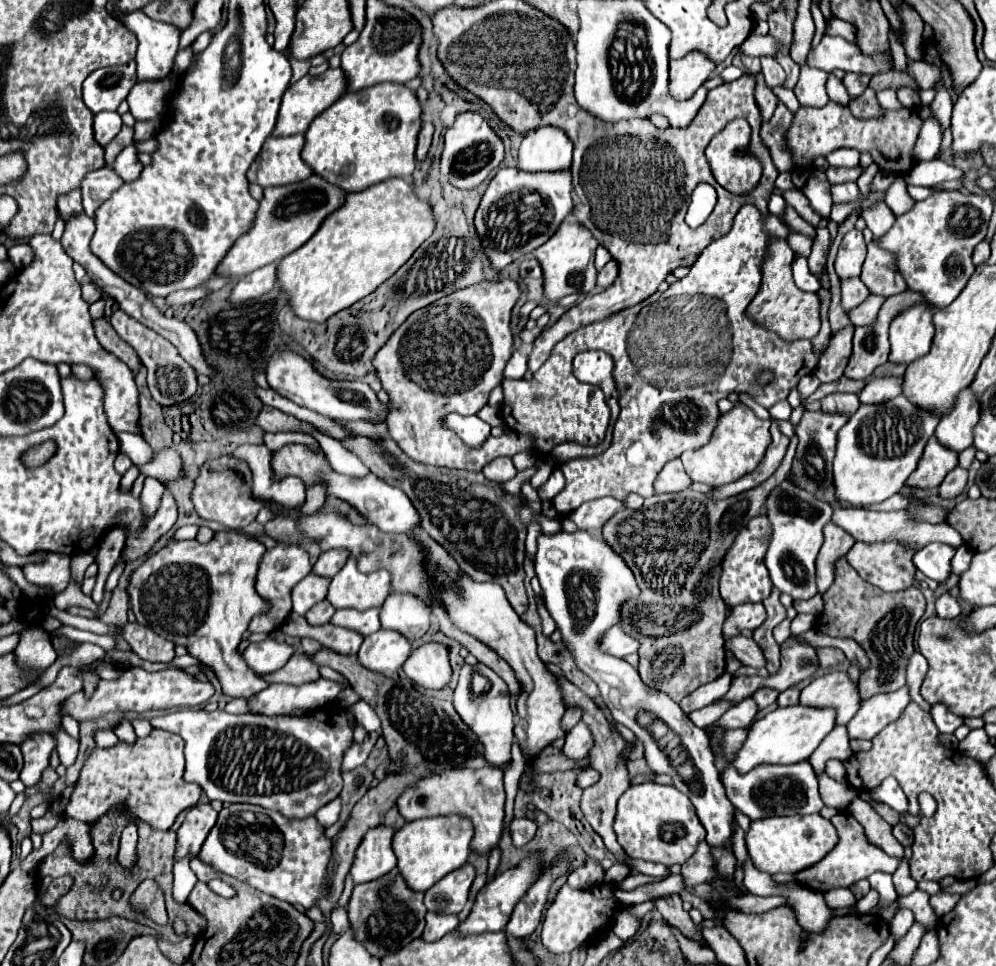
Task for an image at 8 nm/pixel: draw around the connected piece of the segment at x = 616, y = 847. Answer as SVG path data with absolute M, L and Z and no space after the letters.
M584 694L584 716L582 720L590 726L592 734L594 734L594 748L590 750L590 760L592 760L592 768L600 772L600 780L598 784L586 788L582 792L582 798L580 798L580 806L582 806L582 814L584 818L588 820L588 824L594 828L594 832L600 834L600 838L604 840L606 848L616 856L618 862L624 862L626 854L624 850L620 848L620 844L616 842L616 834L612 832L612 822L614 822L614 816L616 816L616 802L618 798L630 788L630 776L628 776L628 770L626 770L626 760L622 758L622 752L624 752L624 746L626 746L626 740L620 738L620 734L612 728L612 724L606 720L604 712L598 708L598 704L594 700L590 700L586 694Z

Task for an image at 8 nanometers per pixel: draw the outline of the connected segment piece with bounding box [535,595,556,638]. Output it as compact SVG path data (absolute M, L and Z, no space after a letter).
M536 595L535 599L538 607L538 613L540 614L543 623L542 624L543 634L549 638L551 634L555 631L556 624L554 620L551 618L551 616L549 615L549 613L547 612L547 609L543 601L540 599L540 597Z

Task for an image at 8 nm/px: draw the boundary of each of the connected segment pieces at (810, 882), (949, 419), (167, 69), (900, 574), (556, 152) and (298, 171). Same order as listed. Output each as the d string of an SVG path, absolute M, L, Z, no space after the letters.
M836 814L832 818L832 824L836 826L838 830L838 836L840 836L840 842L836 844L836 848L824 858L820 860L816 866L808 868L808 870L802 870L796 874L798 882L806 888L812 888L816 892L828 892L828 890L834 890L834 888L850 888L852 884L856 884L858 880L868 878L872 872L876 870L882 870L882 872L888 872L888 874L894 874L894 870L898 868L900 860L898 858L892 858L884 854L880 848L872 846L864 834L864 828L858 824L856 818L852 818L850 814Z
M964 388L958 394L956 406L952 406L950 414L940 418L940 424L936 428L936 438L940 440L940 444L962 452L968 446L972 446L974 438L972 430L978 420L980 420L980 402L970 388Z
M142 10L126 14L122 24L140 40L136 52L138 82L164 80L164 76L168 76L174 66L180 32L166 22L150 20Z
M856 542L852 550L846 554L846 560L856 568L856 572L862 576L866 582L884 590L884 592L896 592L896 590L906 590L914 582L916 566L912 562L916 550L904 550L900 542Z
M558 126L530 130L518 152L518 168L526 172L568 170L572 162L572 140Z
M304 134L270 136L256 162L248 170L248 180L260 186L284 186L310 178L314 172L300 158L304 148Z

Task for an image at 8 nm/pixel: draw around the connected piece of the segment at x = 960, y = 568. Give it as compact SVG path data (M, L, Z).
M965 545L956 549L956 553L951 562L951 574L961 574L966 571L969 568L973 554L974 553Z

